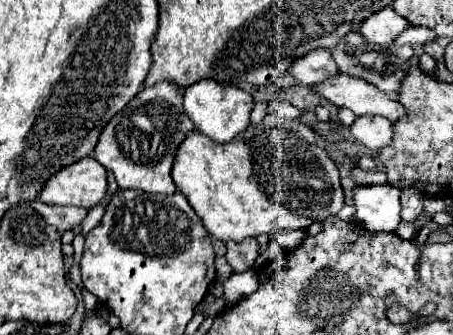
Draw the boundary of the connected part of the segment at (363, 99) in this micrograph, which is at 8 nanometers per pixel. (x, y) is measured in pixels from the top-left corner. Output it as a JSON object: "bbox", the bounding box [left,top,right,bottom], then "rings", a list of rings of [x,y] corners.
{"bbox":[312,73,406,123],"rings":[[[346,73],[328,77],[312,85],[312,93],[330,101],[336,107],[346,107],[354,111],[358,117],[380,115],[394,123],[398,117],[406,115],[406,109],[398,101],[374,89],[374,85],[370,85],[368,81],[362,81],[360,77],[350,77]]]}

